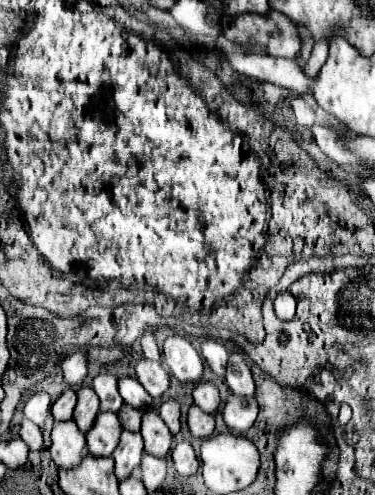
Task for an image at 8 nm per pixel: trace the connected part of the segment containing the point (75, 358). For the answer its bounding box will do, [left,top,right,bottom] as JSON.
[62,352,88,386]

